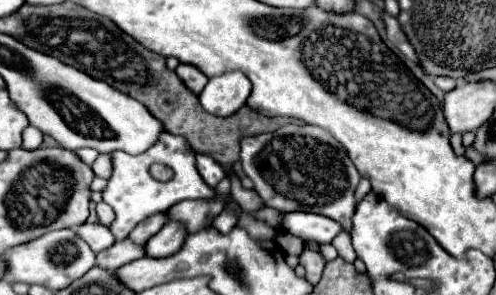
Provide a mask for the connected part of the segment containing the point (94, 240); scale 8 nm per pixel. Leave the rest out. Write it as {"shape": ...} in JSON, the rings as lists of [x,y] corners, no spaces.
{"shape":[[[82,223],[82,225],[74,227],[74,231],[76,231],[76,235],[80,235],[88,243],[88,247],[94,253],[100,253],[100,251],[114,245],[112,233],[102,223]]]}

